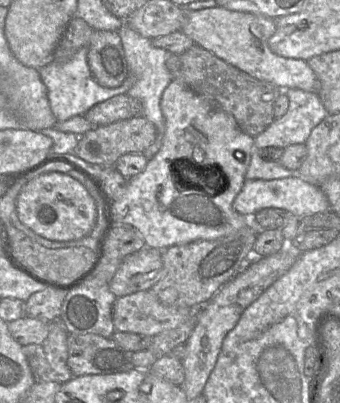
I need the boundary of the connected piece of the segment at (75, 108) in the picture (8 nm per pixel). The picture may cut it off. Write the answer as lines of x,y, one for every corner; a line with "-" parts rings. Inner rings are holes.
87,47
81,48
67,62
52,60
37,70
47,88
49,104
57,122
66,121
74,116
84,115
97,103
108,100
115,95
127,94
135,83
134,76
129,72
125,81
117,88
106,88
99,85
94,79
87,62

